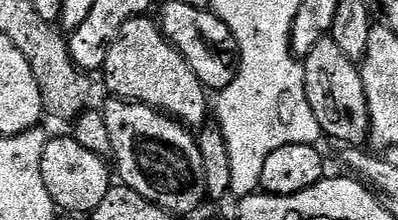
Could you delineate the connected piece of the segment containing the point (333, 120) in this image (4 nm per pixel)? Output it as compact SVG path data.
M332 38L318 41L308 55L303 56L304 80L306 81L306 97L310 101L310 109L314 109L314 117L318 117L318 125L325 136L337 139L340 145L364 145L369 142L372 130L372 118L368 112L366 89L362 83L359 66Z

